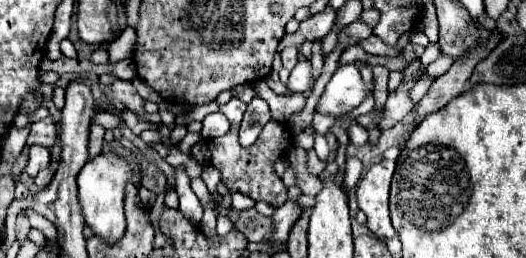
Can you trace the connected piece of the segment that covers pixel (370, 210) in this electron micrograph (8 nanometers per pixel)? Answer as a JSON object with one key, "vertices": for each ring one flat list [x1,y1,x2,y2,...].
{"vertices":[[382,160,368,168,368,172,360,178,356,188,358,208,366,214,368,228,378,238,392,238,396,234,388,212,388,192,392,174,394,174,394,162]]}

